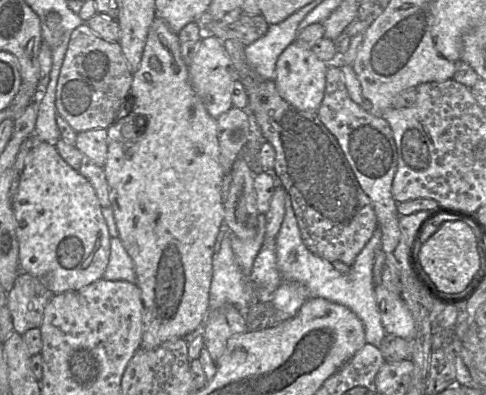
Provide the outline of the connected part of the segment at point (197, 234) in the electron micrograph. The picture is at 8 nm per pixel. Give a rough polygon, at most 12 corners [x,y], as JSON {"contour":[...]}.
{"contour":[[156,16],[106,129],[141,347],[203,327],[217,119]]}

